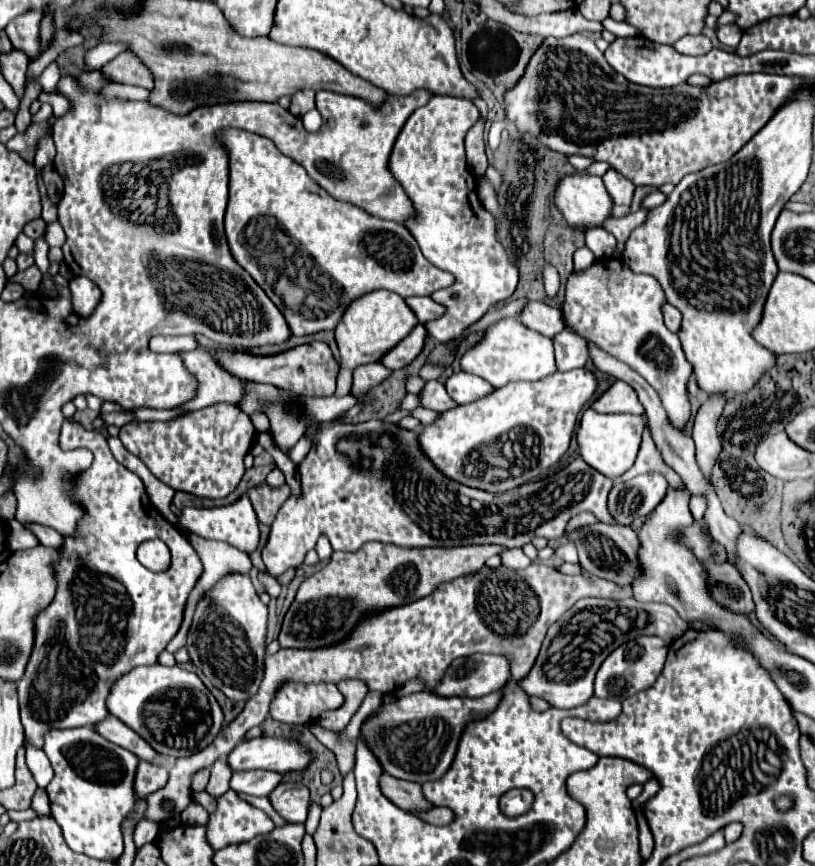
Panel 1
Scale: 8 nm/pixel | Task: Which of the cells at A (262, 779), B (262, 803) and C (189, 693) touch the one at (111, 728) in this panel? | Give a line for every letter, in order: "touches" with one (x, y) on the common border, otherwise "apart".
A: apart
B: apart
C: touches (137, 733)

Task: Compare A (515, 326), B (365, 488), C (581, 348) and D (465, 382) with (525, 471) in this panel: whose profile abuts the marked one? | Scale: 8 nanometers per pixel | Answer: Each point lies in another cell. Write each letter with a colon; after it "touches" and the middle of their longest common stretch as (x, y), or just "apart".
A: touches (527, 380)
B: touches (462, 482)
C: touches (571, 369)
D: touches (479, 399)

